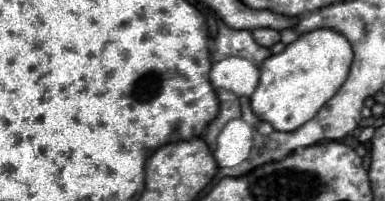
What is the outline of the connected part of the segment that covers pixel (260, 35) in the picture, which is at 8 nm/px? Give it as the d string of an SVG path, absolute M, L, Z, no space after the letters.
M255 29L253 31L253 37L255 37L255 41L259 45L273 47L279 41L279 31L275 31L275 29Z

